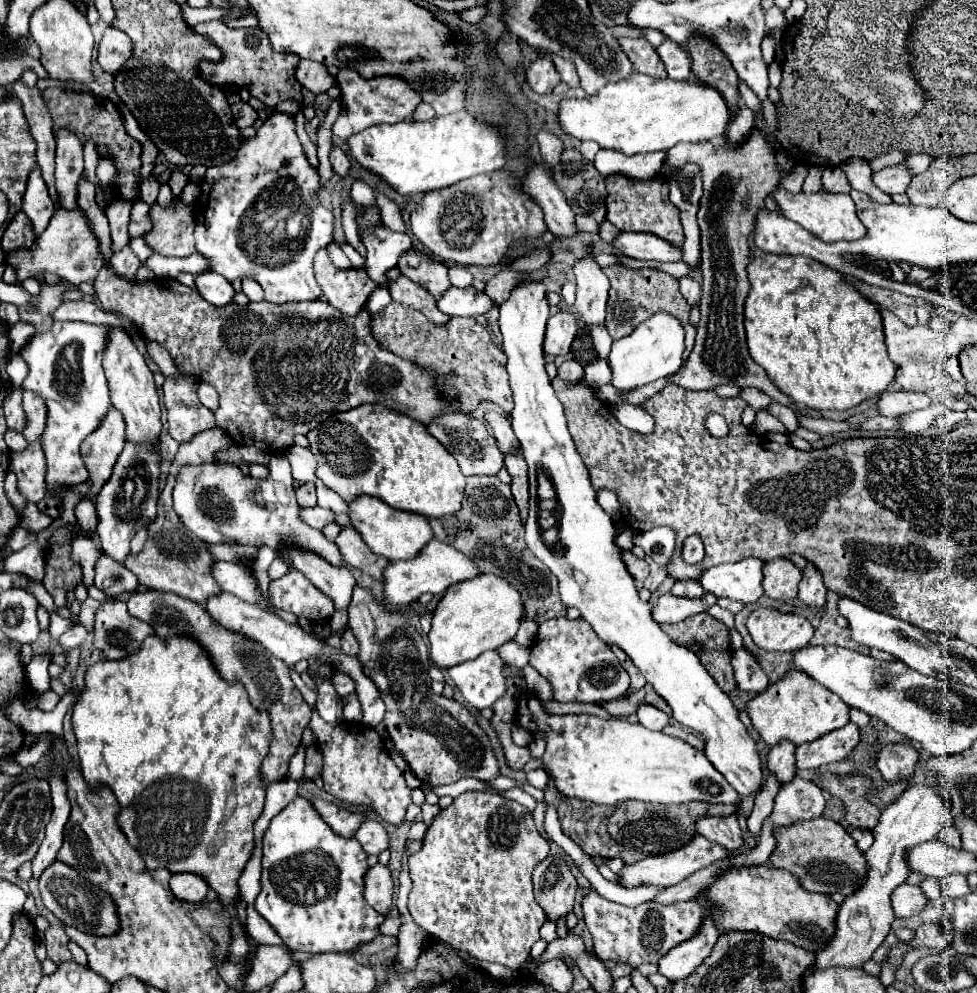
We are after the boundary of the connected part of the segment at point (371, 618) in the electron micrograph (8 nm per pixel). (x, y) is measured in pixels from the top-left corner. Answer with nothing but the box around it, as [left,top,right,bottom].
[349,586,499,786]

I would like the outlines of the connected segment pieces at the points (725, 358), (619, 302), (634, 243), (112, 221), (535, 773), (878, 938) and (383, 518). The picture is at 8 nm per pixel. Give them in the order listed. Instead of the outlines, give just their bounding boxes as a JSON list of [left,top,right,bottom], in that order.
[[596,130,793,408],[603,266,689,340],[613,232,683,262],[107,198,135,250],[527,768,547,788],[813,784,949,972],[349,496,433,562]]

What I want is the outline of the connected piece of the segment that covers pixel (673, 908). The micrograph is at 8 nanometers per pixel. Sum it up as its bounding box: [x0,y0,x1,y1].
[581,888,701,968]

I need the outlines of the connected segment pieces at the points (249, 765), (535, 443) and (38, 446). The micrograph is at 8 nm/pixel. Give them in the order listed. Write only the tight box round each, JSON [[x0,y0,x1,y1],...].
[[73,636,271,906],[499,282,763,796],[9,438,47,502]]

